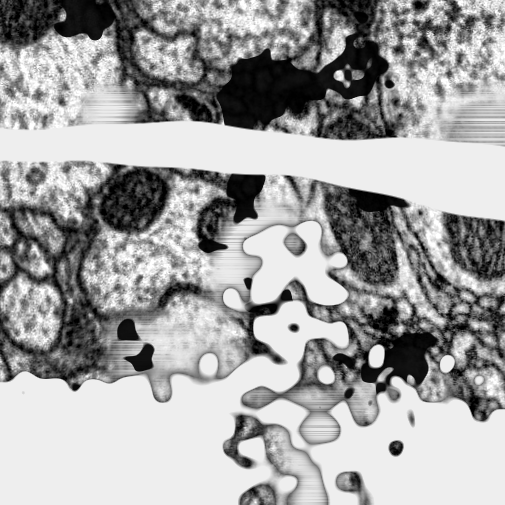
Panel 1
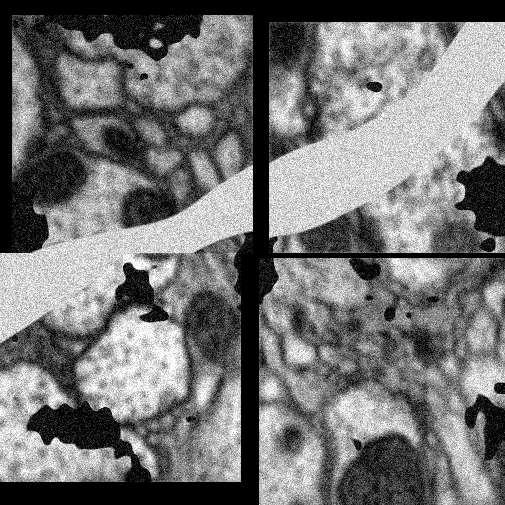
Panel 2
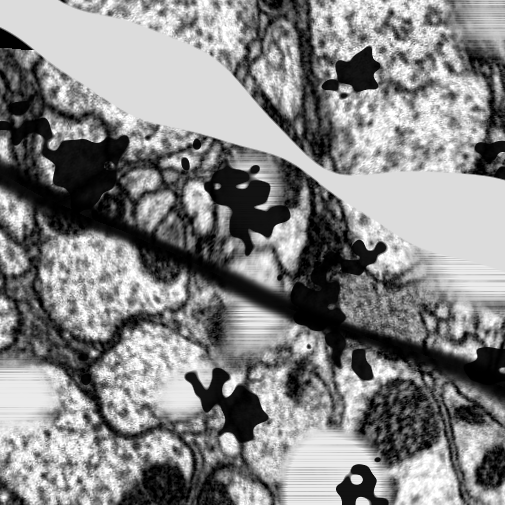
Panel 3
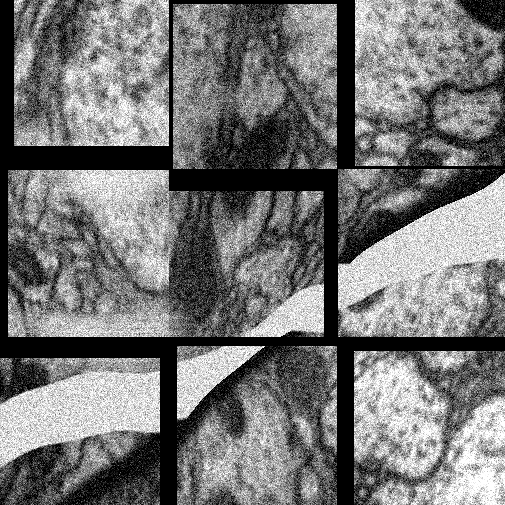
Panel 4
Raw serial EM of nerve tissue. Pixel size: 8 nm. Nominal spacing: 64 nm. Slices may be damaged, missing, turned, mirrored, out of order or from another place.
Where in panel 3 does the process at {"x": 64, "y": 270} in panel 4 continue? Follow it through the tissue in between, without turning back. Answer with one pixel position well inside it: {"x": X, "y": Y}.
{"x": 463, "y": 318}

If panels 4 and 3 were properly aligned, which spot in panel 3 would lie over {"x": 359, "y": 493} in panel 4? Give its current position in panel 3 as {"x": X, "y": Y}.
{"x": 191, "y": 437}

